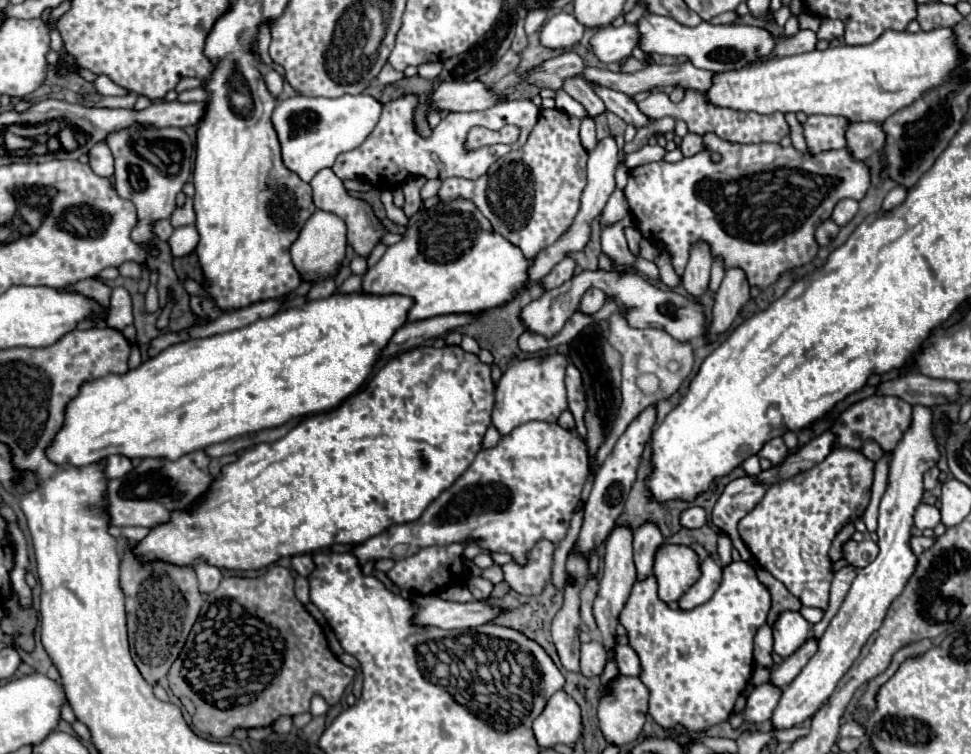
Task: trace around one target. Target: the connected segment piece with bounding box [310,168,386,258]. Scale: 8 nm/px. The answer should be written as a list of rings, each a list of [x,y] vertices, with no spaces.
[[[322,168],[312,180],[310,180],[310,186],[312,186],[312,196],[314,196],[314,204],[320,208],[320,210],[326,210],[326,212],[332,212],[336,216],[340,216],[346,226],[348,226],[348,244],[354,248],[356,254],[360,256],[368,256],[374,248],[374,244],[380,242],[382,234],[386,232],[380,224],[380,220],[374,216],[372,208],[368,206],[368,202],[360,200],[360,198],[354,198],[348,194],[348,190],[344,188],[342,180],[332,172],[332,168]]]

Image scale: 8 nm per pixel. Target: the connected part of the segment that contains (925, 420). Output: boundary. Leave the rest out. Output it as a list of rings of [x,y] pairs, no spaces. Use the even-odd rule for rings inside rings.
[[[916,404],[912,410],[912,422],[908,430],[904,432],[902,440],[892,452],[890,460],[890,476],[888,476],[888,488],[880,502],[878,512],[878,556],[858,570],[858,576],[854,578],[838,614],[832,618],[830,626],[826,628],[824,636],[818,640],[818,650],[810,658],[810,662],[802,668],[802,672],[782,690],[782,696],[778,700],[778,706],[772,714],[772,732],[788,730],[804,720],[812,718],[816,710],[830,698],[834,692],[838,680],[846,674],[846,670],[852,666],[852,662],[858,658],[862,646],[870,638],[874,630],[882,624],[882,618],[886,616],[886,610],[890,602],[904,590],[910,576],[916,570],[918,558],[910,548],[910,536],[912,536],[912,524],[914,524],[914,512],[922,502],[924,496],[924,484],[922,476],[926,470],[936,466],[940,460],[938,442],[934,436],[934,420],[932,420],[932,408]]]

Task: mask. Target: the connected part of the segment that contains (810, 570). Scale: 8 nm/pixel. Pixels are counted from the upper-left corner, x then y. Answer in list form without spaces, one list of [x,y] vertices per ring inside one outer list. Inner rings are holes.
[[[836,448],[818,466],[798,472],[780,484],[768,486],[756,508],[738,522],[740,538],[760,566],[778,578],[804,606],[826,610],[834,576],[828,558],[830,544],[844,524],[858,520],[868,508],[872,478],[872,460],[868,460],[860,450]]]

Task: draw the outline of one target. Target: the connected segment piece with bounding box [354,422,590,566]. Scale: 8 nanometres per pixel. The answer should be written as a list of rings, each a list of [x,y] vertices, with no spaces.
[[[526,422],[514,428],[510,434],[502,436],[494,448],[480,450],[466,474],[450,486],[450,490],[442,492],[422,514],[422,518],[416,522],[418,532],[412,534],[412,524],[396,524],[388,528],[386,532],[368,538],[366,542],[358,544],[354,548],[354,554],[362,560],[380,560],[380,558],[392,558],[392,548],[396,544],[406,544],[406,554],[412,554],[418,548],[424,546],[448,546],[454,542],[468,544],[474,542],[482,546],[488,552],[504,552],[510,554],[514,562],[520,566],[528,564],[528,552],[536,546],[538,540],[550,540],[552,544],[558,544],[564,540],[570,518],[580,502],[580,492],[588,476],[588,448],[586,442],[572,430],[564,430],[558,424],[548,422]]]

